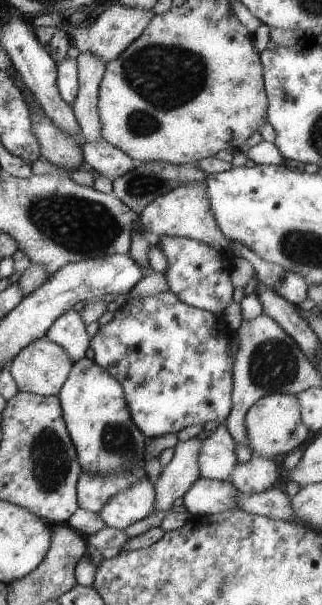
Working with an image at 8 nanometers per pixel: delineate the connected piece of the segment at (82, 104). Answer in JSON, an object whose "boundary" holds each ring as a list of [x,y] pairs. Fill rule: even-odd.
{"boundary":[[[88,53],[77,55],[78,92],[71,104],[73,115],[80,127],[83,142],[101,138],[97,111],[99,82],[105,71],[105,64]]]}

